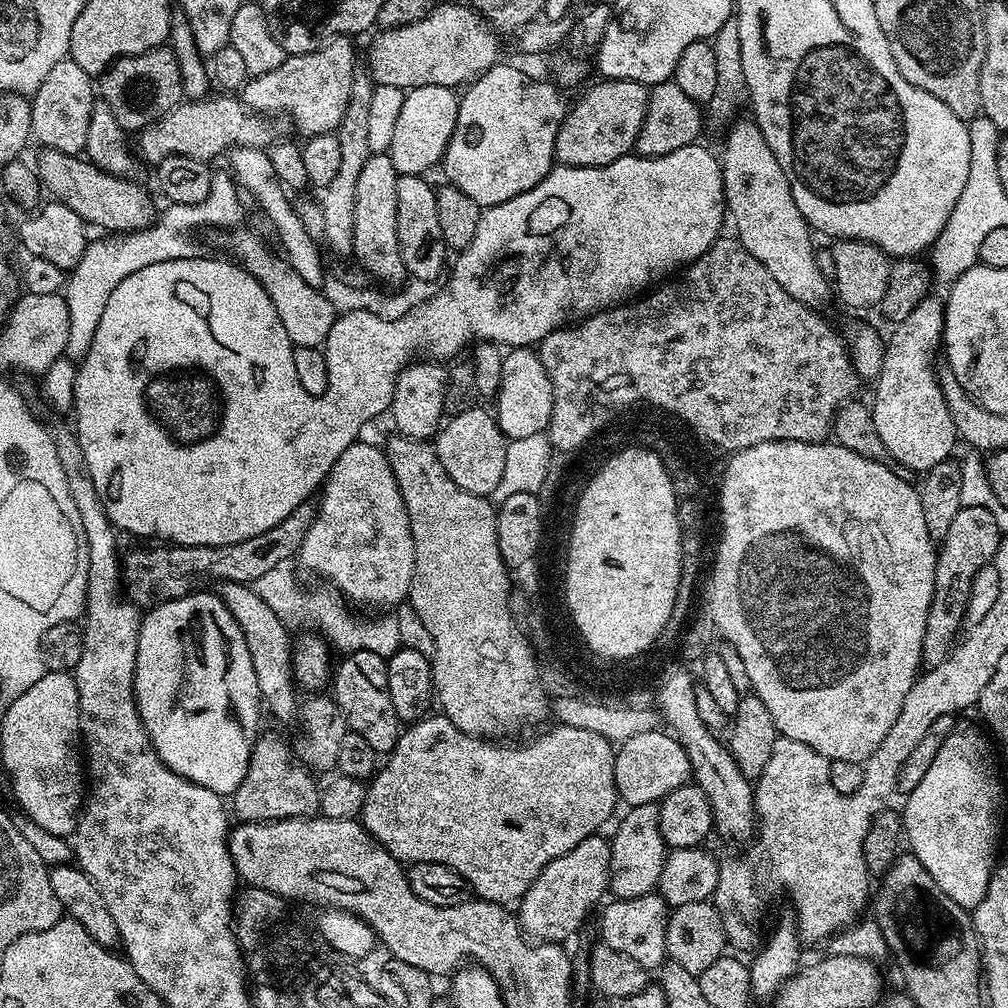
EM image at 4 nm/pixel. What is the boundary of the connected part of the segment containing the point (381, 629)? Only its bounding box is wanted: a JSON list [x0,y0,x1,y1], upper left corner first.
[254,560,434,658]

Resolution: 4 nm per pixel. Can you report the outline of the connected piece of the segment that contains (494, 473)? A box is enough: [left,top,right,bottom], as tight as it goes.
[434,406,509,497]

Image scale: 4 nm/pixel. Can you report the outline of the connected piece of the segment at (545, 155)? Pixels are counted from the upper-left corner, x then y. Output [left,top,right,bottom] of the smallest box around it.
[442,64,566,209]

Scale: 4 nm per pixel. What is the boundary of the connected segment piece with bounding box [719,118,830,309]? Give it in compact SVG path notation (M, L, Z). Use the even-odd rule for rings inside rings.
M755 119L740 120L728 132L728 138L724 142L724 156L719 157L720 169L722 170L722 182L724 183L724 203L727 215L730 217L730 224L736 227L735 239L739 240L766 270L774 277L774 282L803 304L809 304L811 308L819 309L820 304L830 300L830 280L818 270L816 261L817 245L812 244L813 229L808 227L802 210L798 210L798 202L794 202L794 194L790 190L790 182L778 166L778 158L774 158L774 150L770 150L770 142L762 138L762 130L757 126Z

